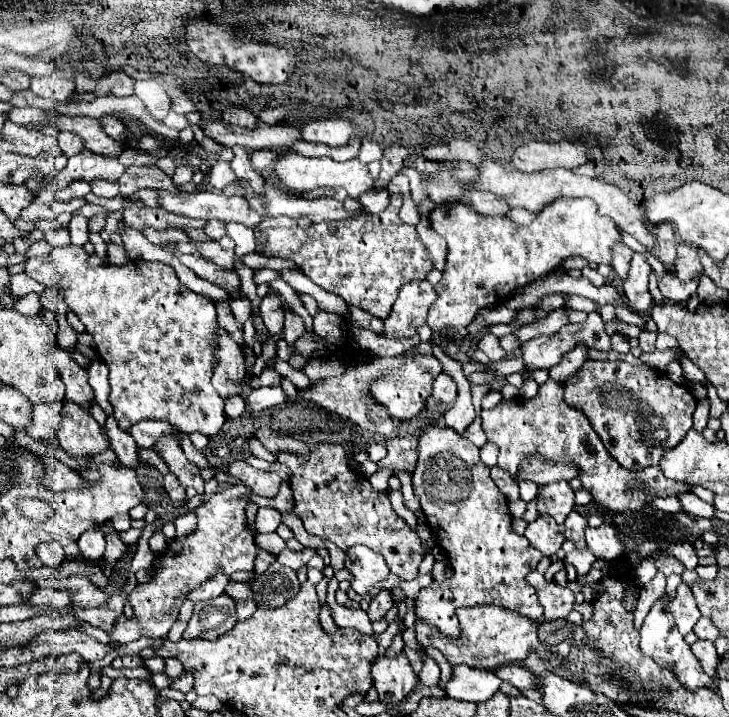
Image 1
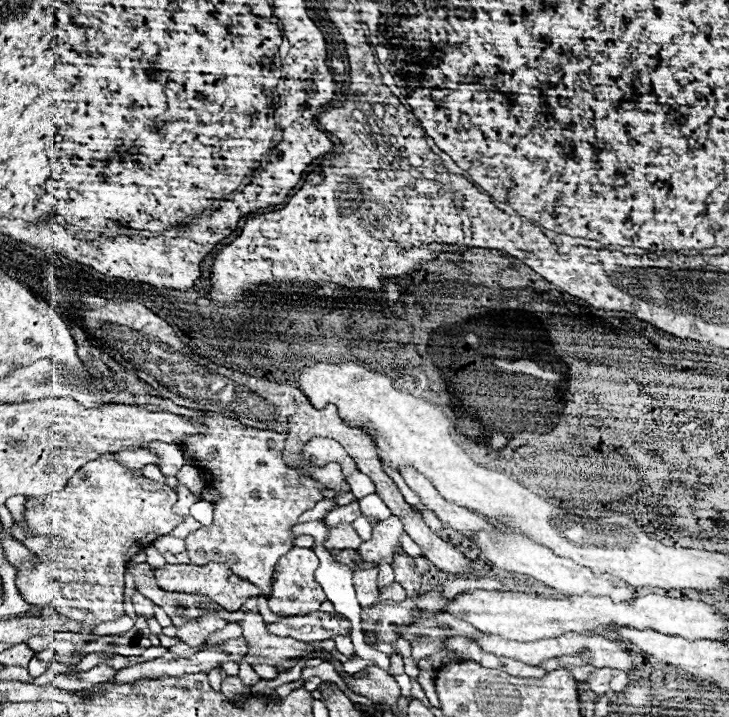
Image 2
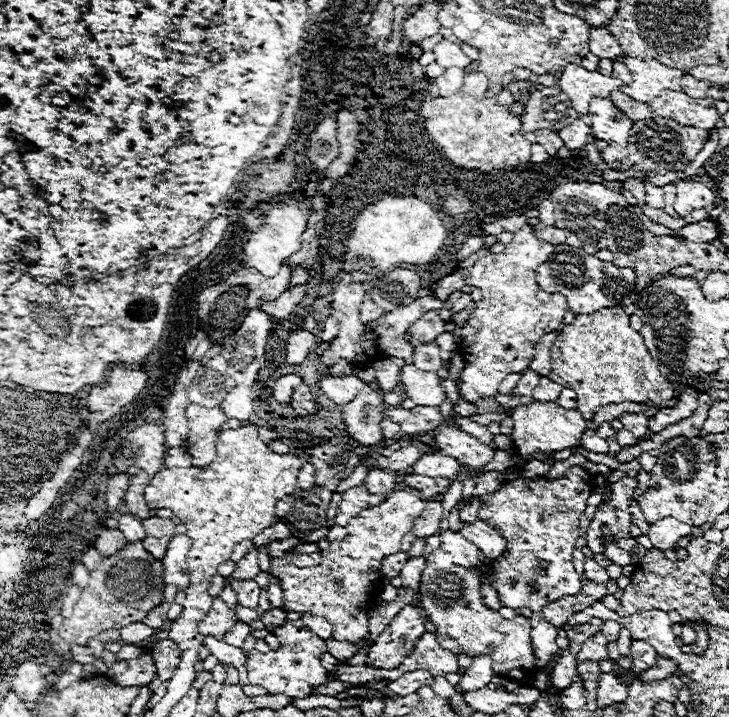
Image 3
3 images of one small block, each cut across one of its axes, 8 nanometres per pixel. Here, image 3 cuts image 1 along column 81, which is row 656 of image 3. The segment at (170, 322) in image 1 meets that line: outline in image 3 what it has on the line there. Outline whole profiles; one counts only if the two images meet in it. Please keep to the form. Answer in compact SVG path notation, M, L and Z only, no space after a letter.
M286 622L286 624L278 626L272 634L282 640L282 646L278 650L270 650L266 654L262 654L262 652L252 654L252 650L248 652L248 656L246 656L248 658L248 662L246 662L246 666L248 666L248 682L266 688L268 694L286 694L290 698L306 698L314 686L320 686L320 684L324 684L328 680L328 676L326 676L328 670L320 664L320 656L326 650L324 640L318 638L314 632L306 630L300 622Z

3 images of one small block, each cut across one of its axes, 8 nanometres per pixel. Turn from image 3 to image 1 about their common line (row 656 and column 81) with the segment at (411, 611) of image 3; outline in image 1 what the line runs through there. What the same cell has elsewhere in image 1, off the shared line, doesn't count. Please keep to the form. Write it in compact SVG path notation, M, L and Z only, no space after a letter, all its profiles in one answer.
M62 348L54 350L54 366L66 386L66 400L72 400L72 402L88 408L94 398L94 392L88 384L86 370L80 364L76 364L70 358L70 354L64 352Z

